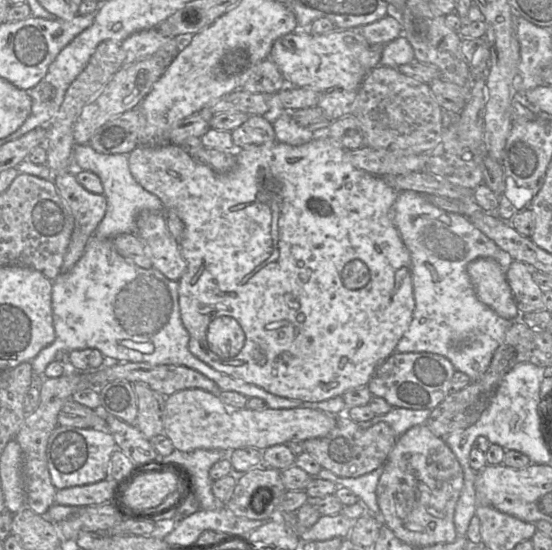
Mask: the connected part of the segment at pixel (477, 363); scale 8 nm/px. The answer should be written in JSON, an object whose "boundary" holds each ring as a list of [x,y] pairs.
{"boundary":[[[403,191],[398,195],[395,204],[393,206],[394,224],[398,229],[401,239],[405,244],[405,246],[407,247],[411,257],[411,272],[413,280],[413,293],[415,299],[415,309],[413,312],[412,321],[410,323],[409,328],[398,342],[395,352],[398,353],[430,352],[430,353],[440,354],[446,357],[453,364],[454,368],[457,371],[467,374],[470,377],[471,382],[477,381],[483,376],[483,374],[488,369],[495,350],[502,343],[507,329],[511,326],[512,322],[515,320],[507,320],[500,317],[490,307],[488,307],[478,299],[466,268],[471,261],[477,258],[492,258],[501,266],[504,272],[507,272],[509,266],[513,262],[513,259],[507,252],[498,247],[494,241],[492,241],[484,233],[482,233],[479,229],[477,229],[468,218],[457,213],[447,212],[445,210],[442,210],[434,206],[433,204],[431,204],[426,200],[424,195],[429,195],[429,194],[420,194],[415,191]]]}

